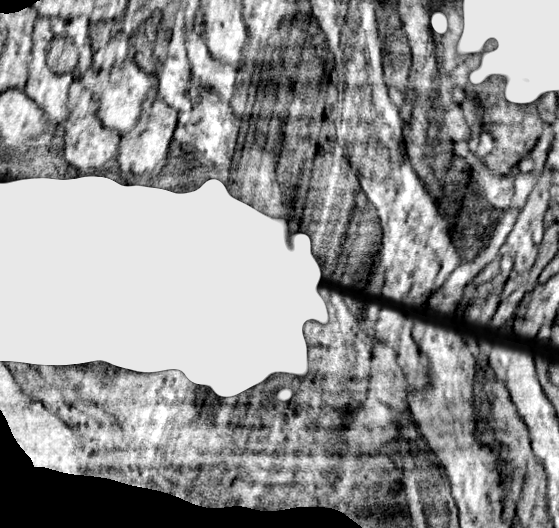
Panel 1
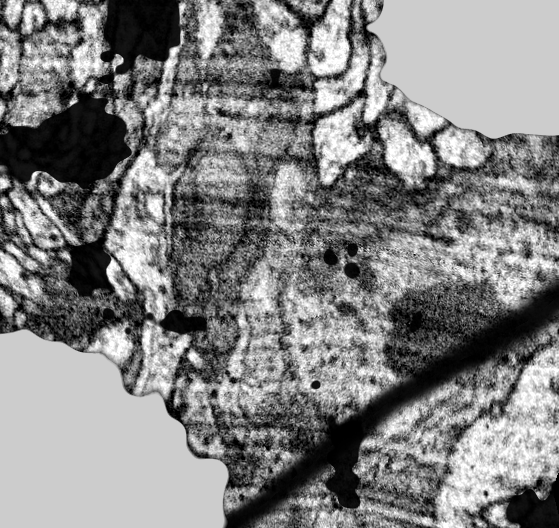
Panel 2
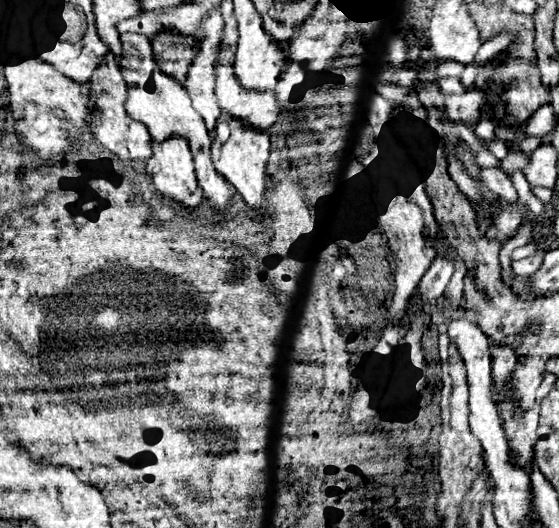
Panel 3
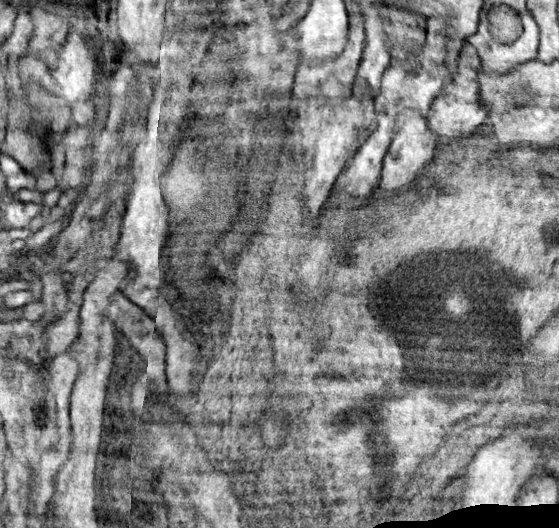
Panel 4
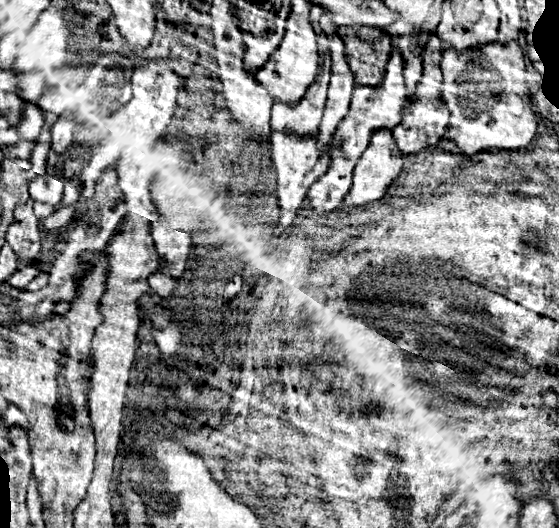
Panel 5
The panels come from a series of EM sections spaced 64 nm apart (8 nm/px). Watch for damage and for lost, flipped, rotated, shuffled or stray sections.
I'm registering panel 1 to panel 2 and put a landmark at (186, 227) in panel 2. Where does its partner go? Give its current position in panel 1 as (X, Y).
(367, 244)

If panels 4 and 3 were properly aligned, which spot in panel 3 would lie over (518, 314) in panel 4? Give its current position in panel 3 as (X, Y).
(42, 328)

